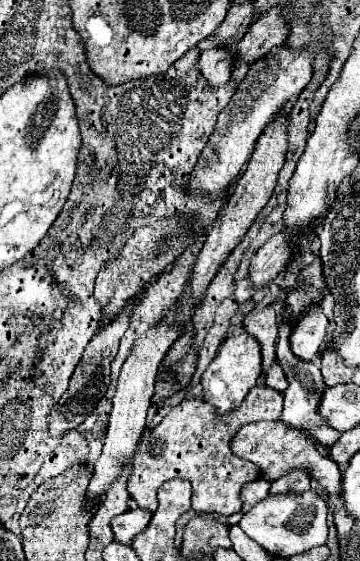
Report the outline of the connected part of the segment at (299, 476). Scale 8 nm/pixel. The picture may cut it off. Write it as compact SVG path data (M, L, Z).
M291 470L285 476L277 478L271 482L271 494L279 494L279 492L303 492L309 490L309 474L307 470Z

